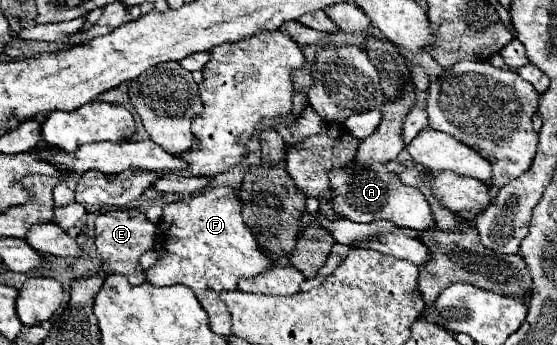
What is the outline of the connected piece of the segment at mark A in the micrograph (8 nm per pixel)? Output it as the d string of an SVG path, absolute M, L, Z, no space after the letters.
M349 160L343 168L333 168L329 172L329 188L331 188L331 204L333 212L351 222L375 222L389 220L399 228L427 230L433 226L433 214L425 196L413 188L405 186L395 172L381 162L359 162Z

